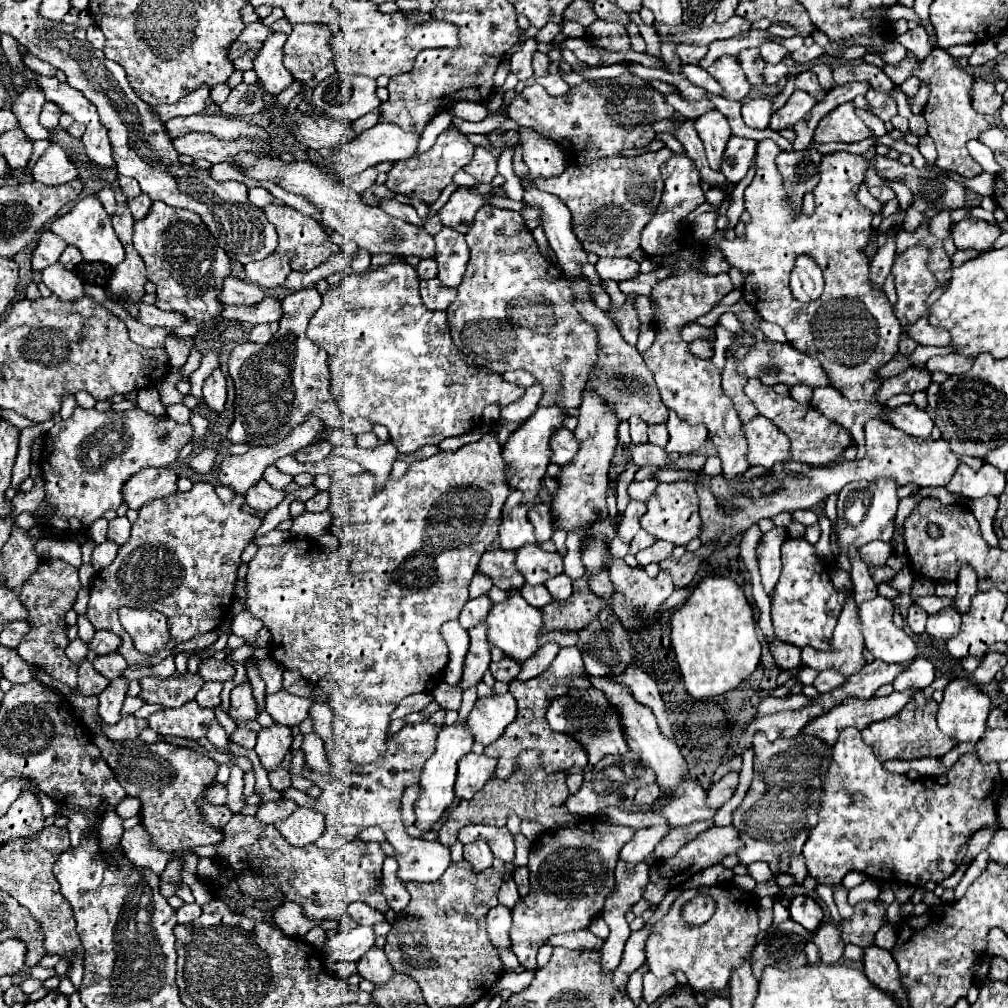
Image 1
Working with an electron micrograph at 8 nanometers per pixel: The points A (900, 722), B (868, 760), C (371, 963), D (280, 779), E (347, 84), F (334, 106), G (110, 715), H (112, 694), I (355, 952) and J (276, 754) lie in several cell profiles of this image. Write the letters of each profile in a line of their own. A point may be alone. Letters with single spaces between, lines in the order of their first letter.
A
B
C
D
E F
G H
I
J

